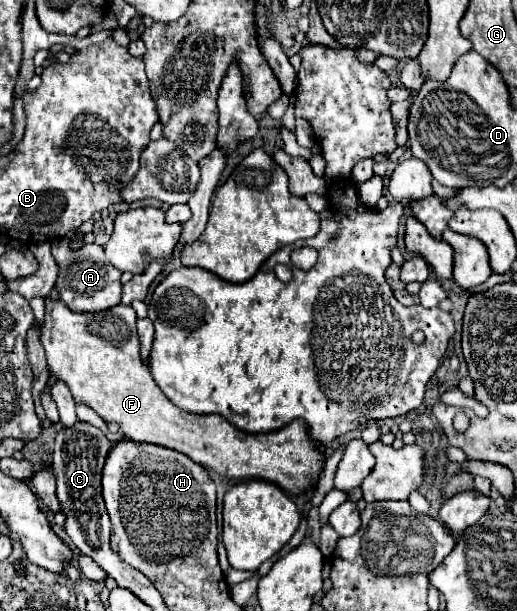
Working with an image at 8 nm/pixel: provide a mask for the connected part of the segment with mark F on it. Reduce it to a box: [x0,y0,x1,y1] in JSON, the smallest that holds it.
[41,300,325,496]

